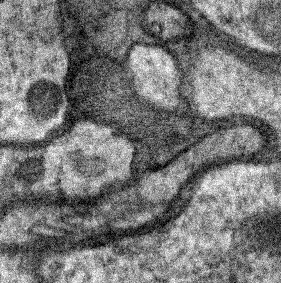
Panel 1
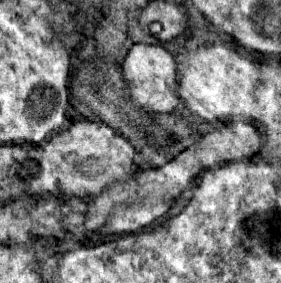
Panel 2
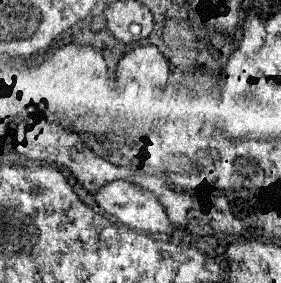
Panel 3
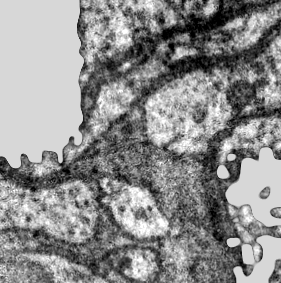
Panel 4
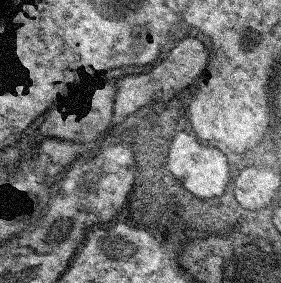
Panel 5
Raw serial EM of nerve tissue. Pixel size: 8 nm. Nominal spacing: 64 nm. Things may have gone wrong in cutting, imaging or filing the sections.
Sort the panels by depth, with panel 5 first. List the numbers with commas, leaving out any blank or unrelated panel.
5, 3, 2, 1, 4

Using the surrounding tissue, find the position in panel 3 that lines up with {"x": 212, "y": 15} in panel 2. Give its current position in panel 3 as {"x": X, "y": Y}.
{"x": 77, "y": 17}

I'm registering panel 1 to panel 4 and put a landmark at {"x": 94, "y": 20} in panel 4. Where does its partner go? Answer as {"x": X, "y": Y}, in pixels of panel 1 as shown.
{"x": 163, "y": 270}

